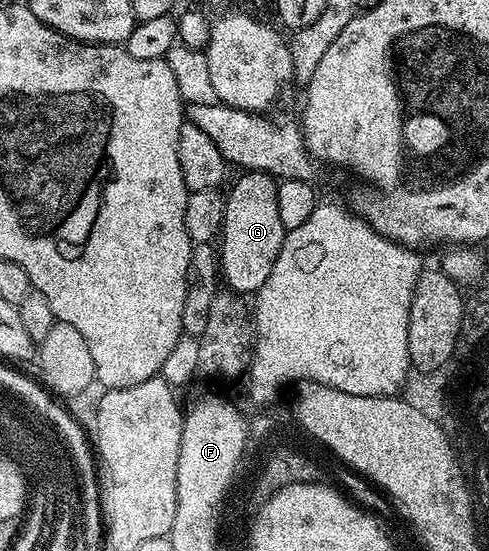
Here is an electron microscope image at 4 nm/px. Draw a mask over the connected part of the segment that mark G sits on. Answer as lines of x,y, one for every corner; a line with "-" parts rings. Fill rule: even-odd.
243,172
240,177
225,192
223,225
217,237
218,271
222,283
230,291
255,294
273,270
285,229
281,226
281,210
277,210
279,186
276,177
264,172

